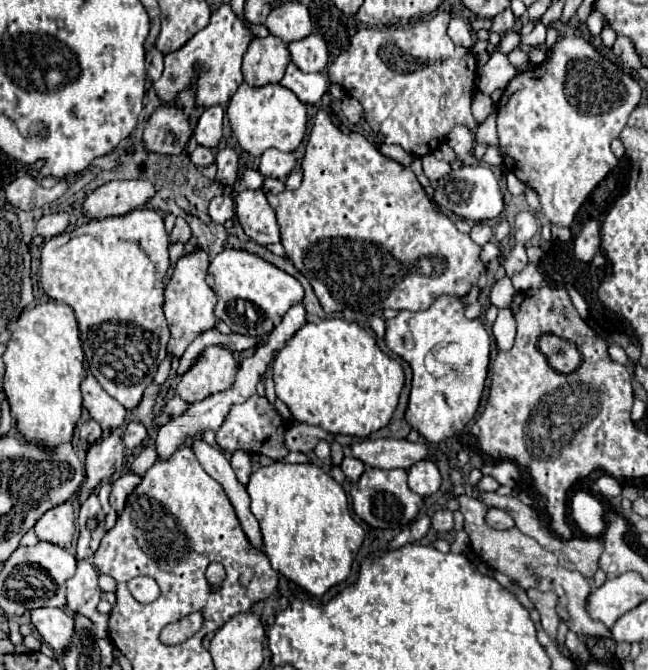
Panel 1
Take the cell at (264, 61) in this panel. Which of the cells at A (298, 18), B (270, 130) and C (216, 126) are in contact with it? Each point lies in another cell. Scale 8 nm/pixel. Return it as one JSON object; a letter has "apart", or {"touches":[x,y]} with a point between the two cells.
{"A":{"touches":[279,37]},"B":{"touches":[259,86]},"C":"apart"}

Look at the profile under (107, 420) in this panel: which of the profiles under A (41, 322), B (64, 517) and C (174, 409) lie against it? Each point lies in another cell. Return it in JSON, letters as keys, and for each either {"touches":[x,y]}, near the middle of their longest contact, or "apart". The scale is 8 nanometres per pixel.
{"A":{"touches":[80,390]},"B":"apart","C":"apart"}

